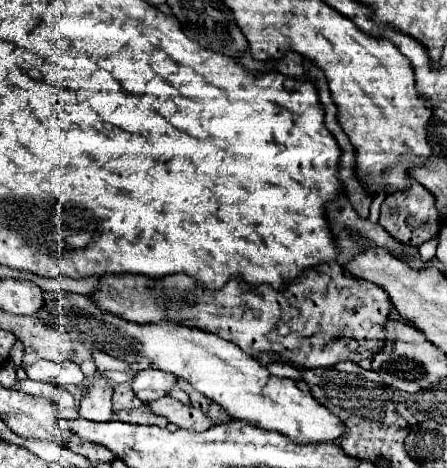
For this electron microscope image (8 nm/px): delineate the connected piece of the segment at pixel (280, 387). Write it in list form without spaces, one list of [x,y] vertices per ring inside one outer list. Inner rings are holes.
[[[47,293],[45,307],[53,315],[51,325],[77,335],[87,349],[105,351],[127,363],[145,357],[153,361],[157,369],[189,381],[199,393],[223,405],[225,411],[239,421],[249,421],[253,425],[261,425],[263,429],[277,431],[299,445],[331,443],[345,433],[341,419],[317,403],[309,393],[299,391],[295,381],[271,375],[267,367],[263,367],[259,361],[253,361],[253,357],[247,353],[241,353],[237,345],[213,333],[171,325],[165,321],[153,325],[129,323],[113,313],[97,309],[87,295],[77,293]]]

